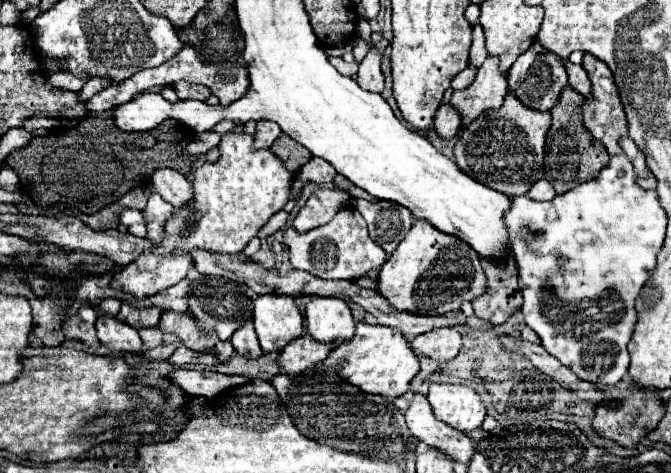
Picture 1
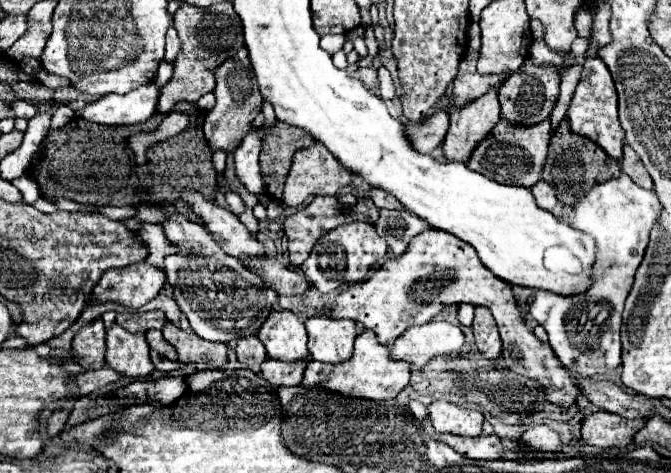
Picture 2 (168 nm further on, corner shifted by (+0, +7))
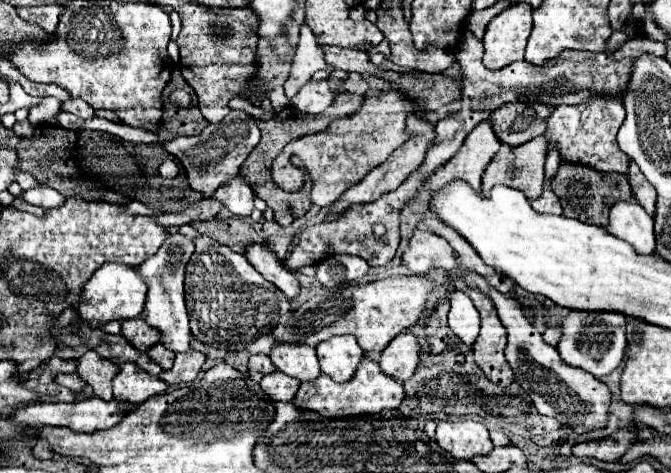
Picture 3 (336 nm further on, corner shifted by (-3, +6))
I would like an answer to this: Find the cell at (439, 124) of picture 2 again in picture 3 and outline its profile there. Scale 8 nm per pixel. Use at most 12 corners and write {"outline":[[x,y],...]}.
{"outline":[[408,115],[408,141],[360,183],[330,215],[396,191],[434,145],[430,121]]}

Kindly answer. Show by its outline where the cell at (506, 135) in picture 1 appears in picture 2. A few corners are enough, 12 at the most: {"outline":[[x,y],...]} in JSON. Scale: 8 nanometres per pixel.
{"outline":[[505,120],[467,166],[495,182],[541,180],[549,120],[529,128]]}

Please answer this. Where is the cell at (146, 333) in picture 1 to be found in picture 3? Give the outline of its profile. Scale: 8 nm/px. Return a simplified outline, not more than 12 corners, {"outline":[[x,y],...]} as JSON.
{"outline":[[162,341],[148,349],[162,369],[170,369],[174,363],[172,353]]}

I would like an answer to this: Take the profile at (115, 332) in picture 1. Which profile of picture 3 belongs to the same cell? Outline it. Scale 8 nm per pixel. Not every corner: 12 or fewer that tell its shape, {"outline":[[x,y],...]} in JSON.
{"outline":[[120,363],[114,381],[118,401],[144,403],[168,385],[136,363]]}

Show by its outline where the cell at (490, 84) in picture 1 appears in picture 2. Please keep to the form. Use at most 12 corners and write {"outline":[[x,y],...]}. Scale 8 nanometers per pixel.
{"outline":[[497,92],[451,108],[445,160],[465,164],[499,122]]}

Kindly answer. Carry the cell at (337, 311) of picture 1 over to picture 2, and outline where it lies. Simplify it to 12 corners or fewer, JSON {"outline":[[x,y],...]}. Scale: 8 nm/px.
{"outline":[[309,318],[313,360],[349,360],[357,326],[353,320]]}

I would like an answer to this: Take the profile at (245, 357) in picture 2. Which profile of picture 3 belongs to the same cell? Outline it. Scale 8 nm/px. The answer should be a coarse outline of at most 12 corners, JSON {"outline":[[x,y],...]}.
{"outline":[[268,355],[250,357],[250,375],[276,371]]}

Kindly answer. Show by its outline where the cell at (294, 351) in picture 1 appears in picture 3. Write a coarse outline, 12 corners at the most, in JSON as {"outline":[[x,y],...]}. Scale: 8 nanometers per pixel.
{"outline":[[282,371],[264,375],[260,385],[272,401],[292,401],[300,381]]}

